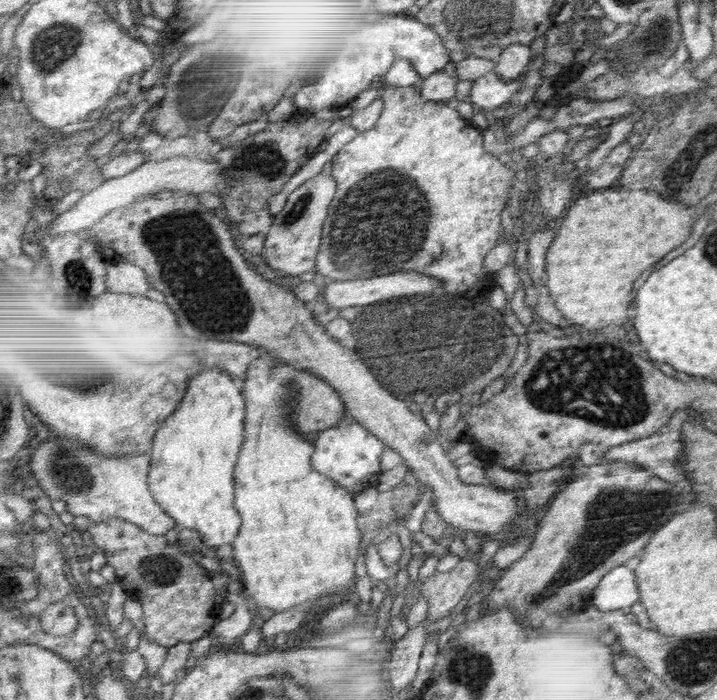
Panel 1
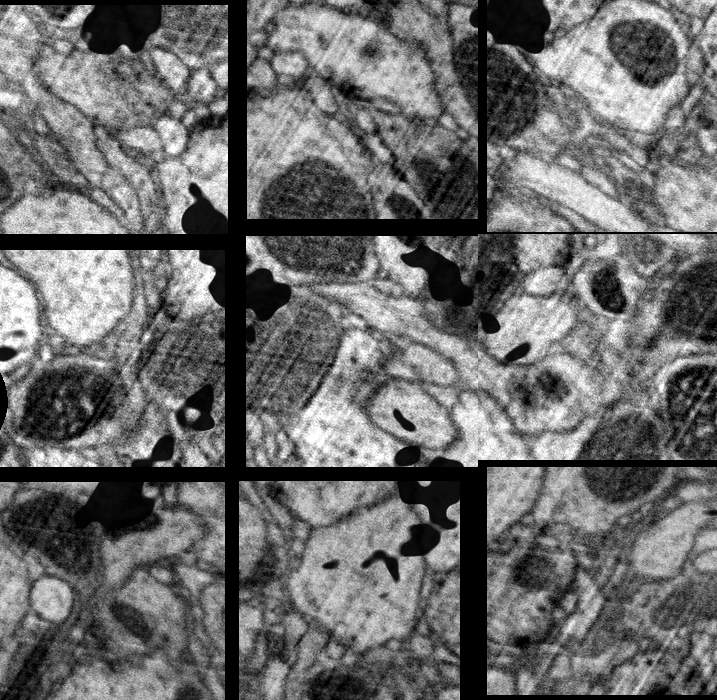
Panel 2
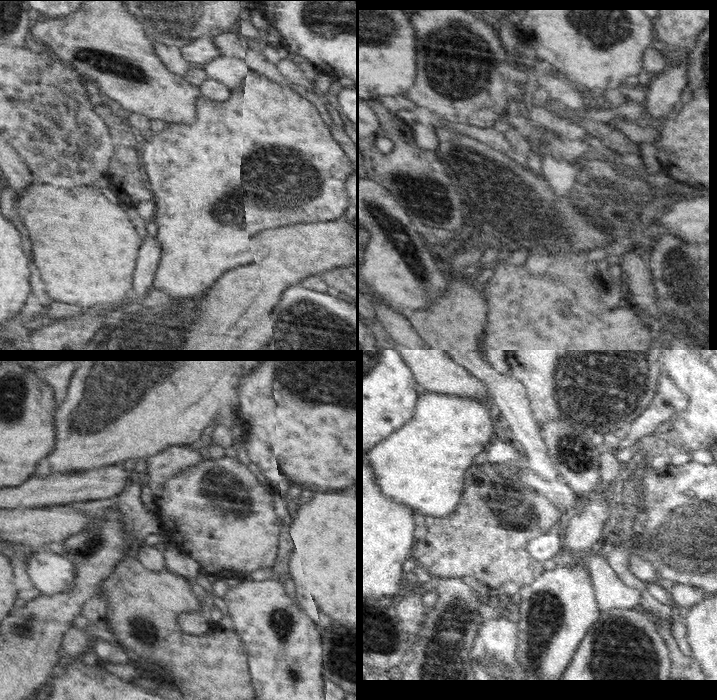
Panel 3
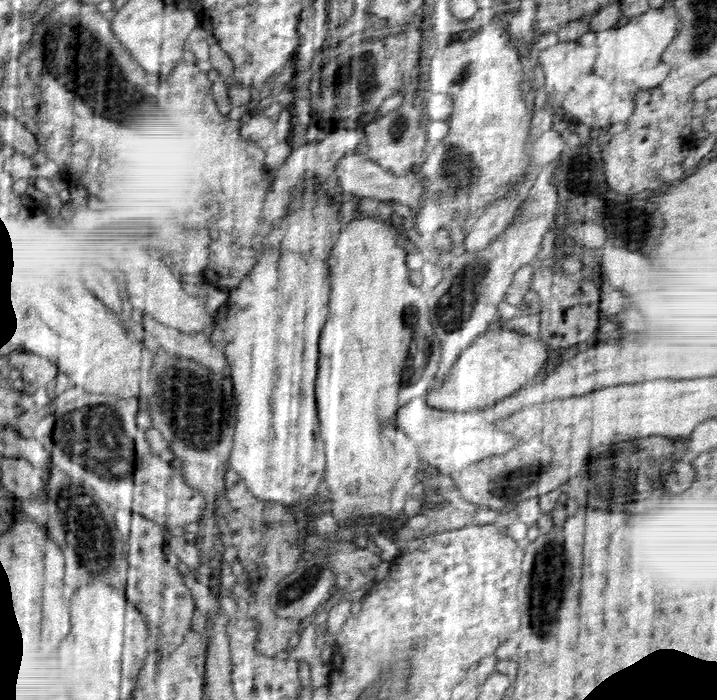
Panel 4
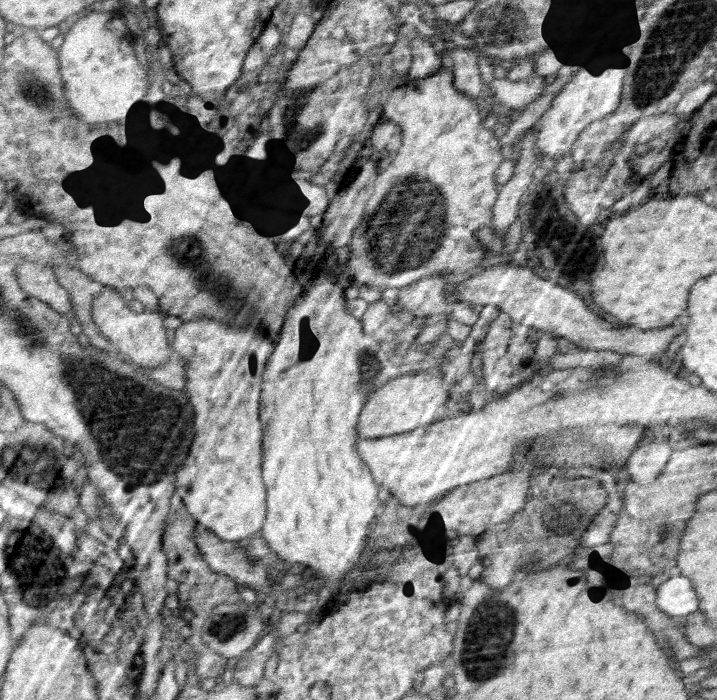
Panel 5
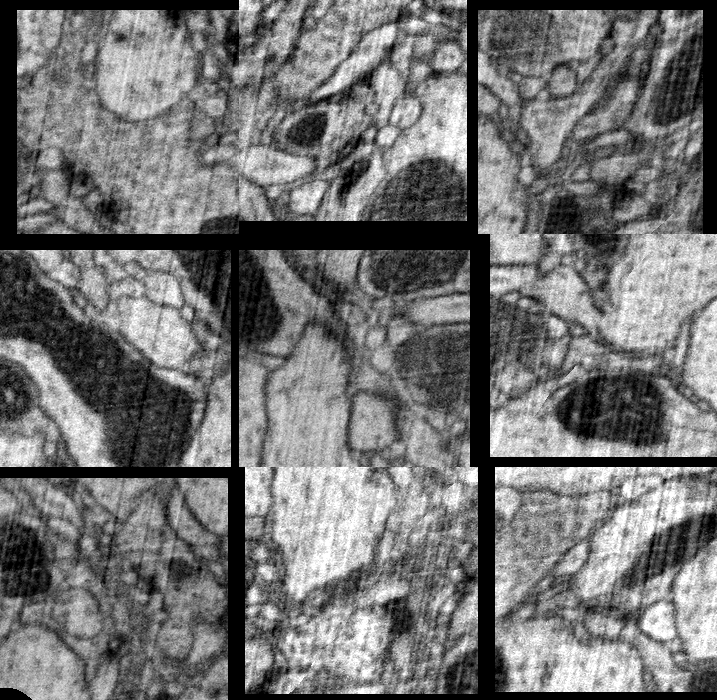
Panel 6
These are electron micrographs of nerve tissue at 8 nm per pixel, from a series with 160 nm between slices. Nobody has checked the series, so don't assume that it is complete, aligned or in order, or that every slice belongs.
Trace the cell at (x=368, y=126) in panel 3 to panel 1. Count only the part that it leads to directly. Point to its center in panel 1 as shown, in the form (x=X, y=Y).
(x=356, y=57)

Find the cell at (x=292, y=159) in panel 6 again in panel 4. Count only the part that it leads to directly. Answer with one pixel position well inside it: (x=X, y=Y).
(x=357, y=174)

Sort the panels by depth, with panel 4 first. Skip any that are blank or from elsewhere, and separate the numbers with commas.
4, 5, 6, 1, 2, 3

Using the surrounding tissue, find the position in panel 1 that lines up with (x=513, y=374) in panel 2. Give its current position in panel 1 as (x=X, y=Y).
(x=170, y=376)

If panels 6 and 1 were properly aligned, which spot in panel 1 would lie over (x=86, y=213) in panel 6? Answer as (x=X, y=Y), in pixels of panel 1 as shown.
(x=18, y=219)

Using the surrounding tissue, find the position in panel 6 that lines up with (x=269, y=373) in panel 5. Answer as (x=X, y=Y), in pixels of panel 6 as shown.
(x=273, y=376)

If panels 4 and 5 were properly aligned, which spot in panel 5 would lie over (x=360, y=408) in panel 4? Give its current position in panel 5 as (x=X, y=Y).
(x=305, y=440)

